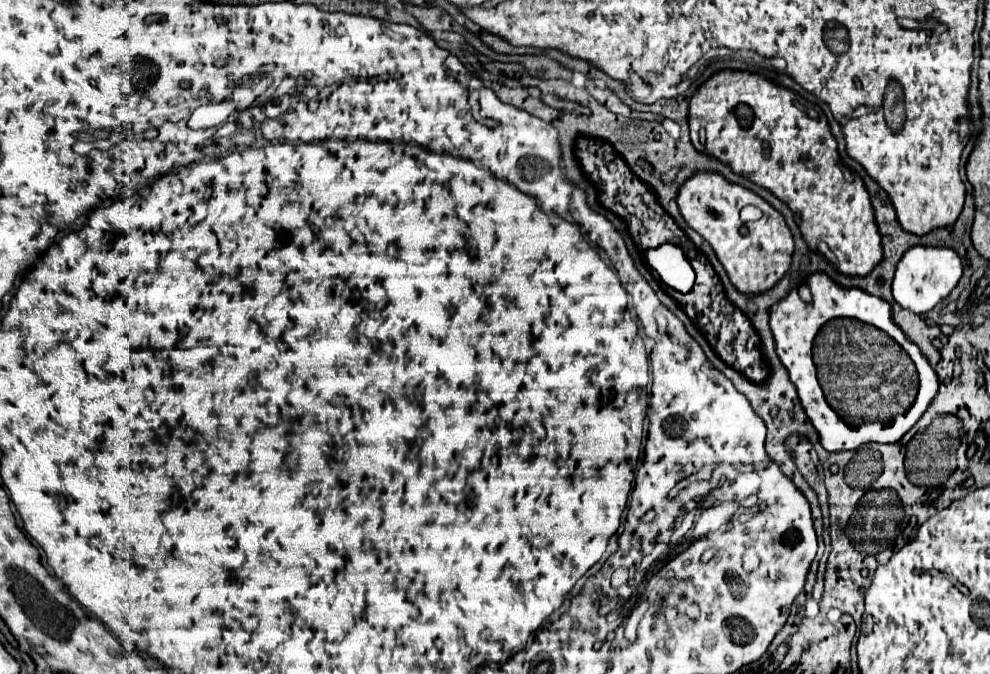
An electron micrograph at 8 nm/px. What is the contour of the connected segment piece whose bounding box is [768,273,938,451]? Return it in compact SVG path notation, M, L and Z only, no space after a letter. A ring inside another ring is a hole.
M813 273L807 278L806 282L812 295L810 303L802 301L802 297L798 295L798 289L792 289L790 293L786 293L786 297L776 301L768 309L768 315L770 315L770 329L772 329L772 335L774 335L774 341L776 341L776 353L778 353L780 361L782 361L782 365L788 369L790 381L798 389L800 403L802 403L808 419L812 421L814 429L818 431L822 447L826 447L828 451L850 451L850 449L858 449L860 445L864 445L868 441L878 441L878 443L894 443L894 441L898 441L922 417L922 413L926 411L928 403L934 399L934 395L938 391L938 377L936 377L934 369L930 367L926 357L920 353L920 349L892 321L892 309L890 309L890 305L884 299L874 297L874 295L870 295L870 293L858 289L858 287L840 287L830 277L826 277L826 273ZM834 317L852 317L852 319L858 319L862 323L870 323L870 325L878 327L880 331L888 333L908 353L908 357L916 365L916 371L918 371L918 377L920 377L918 395L914 399L914 403L910 405L910 409L904 411L904 413L894 415L890 423L876 421L874 417L872 417L872 421L868 421L870 415L866 415L866 413L870 413L870 405L880 407L880 403L876 403L876 399L872 399L872 395L864 395L862 397L862 409L866 409L866 411L860 417L862 421L856 423L856 425L846 423L828 405L826 395L824 395L824 391L822 391L822 387L820 387L820 383L816 379L816 365L812 363L812 341L814 341L818 329L828 319L834 319Z

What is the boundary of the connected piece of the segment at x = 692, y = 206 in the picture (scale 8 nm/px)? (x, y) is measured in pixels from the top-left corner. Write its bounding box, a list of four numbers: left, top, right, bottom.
[678,173,794,293]

